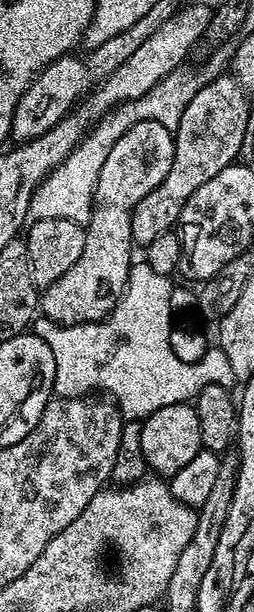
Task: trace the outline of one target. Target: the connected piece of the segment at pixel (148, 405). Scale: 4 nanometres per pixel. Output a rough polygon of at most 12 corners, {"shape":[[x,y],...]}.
{"shape":[[133,261],[101,322],[43,316],[57,398],[128,420],[237,385],[226,353],[170,348],[172,281]]}

